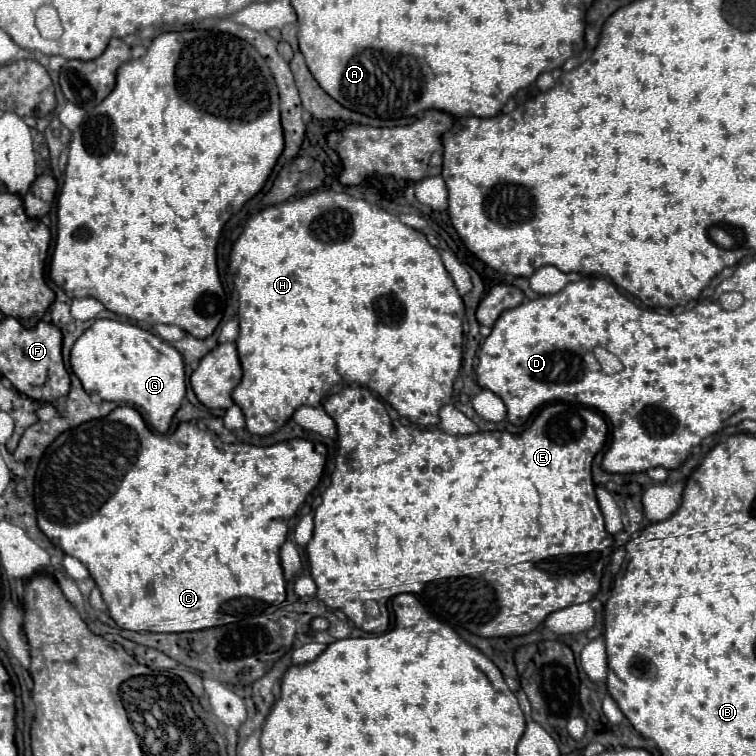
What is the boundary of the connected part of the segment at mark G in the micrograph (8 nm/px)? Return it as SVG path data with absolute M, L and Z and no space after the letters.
M97 319L73 345L71 351L71 369L83 383L83 389L87 393L97 393L105 401L115 403L127 403L143 413L149 427L153 427L159 433L167 433L173 415L181 407L181 401L185 399L187 385L185 385L185 363L181 353L167 341L163 341L159 335L145 331L137 325L115 319Z

